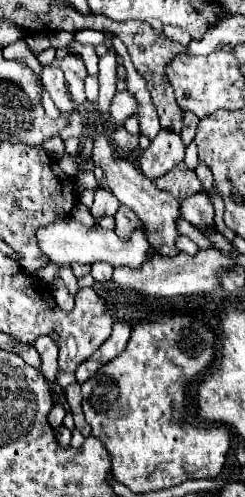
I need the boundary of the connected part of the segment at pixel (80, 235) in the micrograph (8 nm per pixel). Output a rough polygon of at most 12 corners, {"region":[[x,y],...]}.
{"region":[[72,217],[36,233],[62,265],[106,261],[140,269],[158,255],[148,231],[120,239]]}

